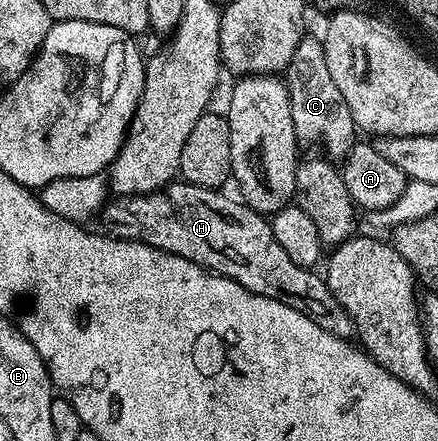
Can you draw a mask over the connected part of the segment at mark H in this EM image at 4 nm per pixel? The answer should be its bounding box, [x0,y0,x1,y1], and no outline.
[100,180,355,339]

